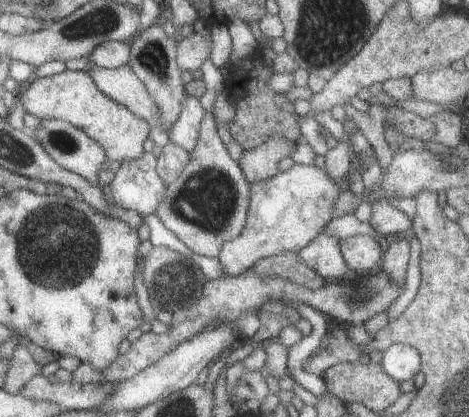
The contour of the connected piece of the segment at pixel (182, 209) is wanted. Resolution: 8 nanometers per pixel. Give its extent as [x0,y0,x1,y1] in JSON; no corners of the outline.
[154,58,248,257]

